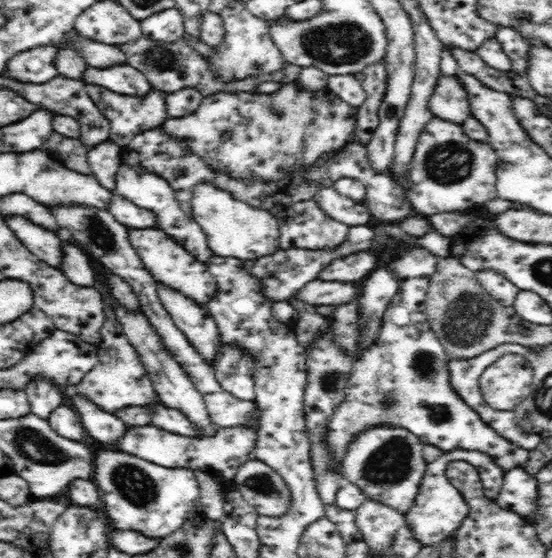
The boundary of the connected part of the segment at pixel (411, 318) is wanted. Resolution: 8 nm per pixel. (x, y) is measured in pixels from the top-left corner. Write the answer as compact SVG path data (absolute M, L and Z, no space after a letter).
M412 247L388 263L400 282L399 291L388 309L383 311L377 340L365 349L364 355L352 366L344 401L332 412L327 423L325 443L329 445L335 463L341 463L348 443L354 441L358 433L380 425L410 429L421 441L444 452L478 449L498 459L496 465L502 465L504 471L528 461L526 449L492 431L450 384L450 356L432 331L424 302L428 281L436 271L439 259L424 248Z

